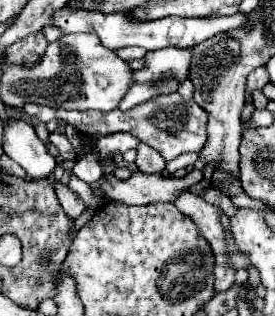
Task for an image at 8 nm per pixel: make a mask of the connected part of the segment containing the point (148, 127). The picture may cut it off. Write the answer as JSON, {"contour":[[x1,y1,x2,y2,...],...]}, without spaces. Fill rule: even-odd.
{"contour":[[179,93,173,95,163,95,163,97,155,97,143,105,137,105,129,111,119,111,113,109,109,113,101,113,101,111,67,111,67,109,53,109,53,107,41,107,41,105,25,105,27,115,41,119,43,123,51,121,51,119,59,119,65,121,69,125,73,125,75,129,79,129,83,135,89,137,103,137,109,133,131,133,133,137,137,137,139,141,151,145,153,149,157,149,165,161,171,161,175,157,179,157,181,153,189,153,189,151,199,151,201,145,205,145,205,111,193,101,193,99,183,99]]}

